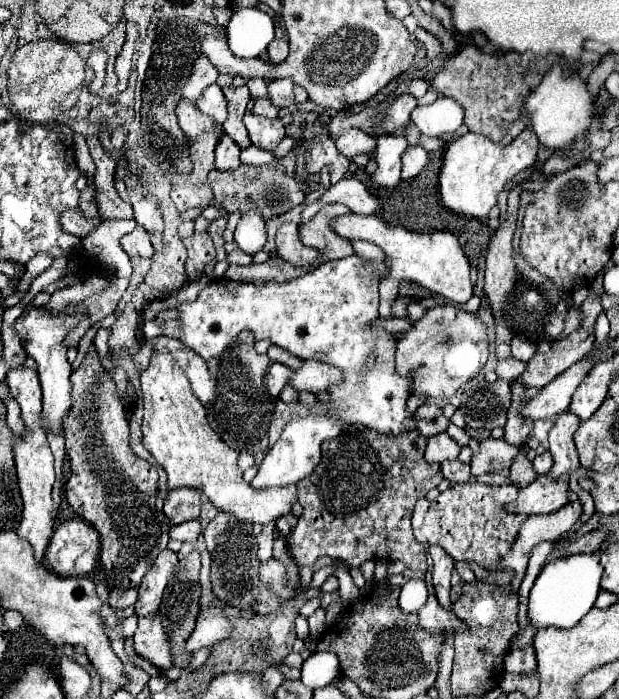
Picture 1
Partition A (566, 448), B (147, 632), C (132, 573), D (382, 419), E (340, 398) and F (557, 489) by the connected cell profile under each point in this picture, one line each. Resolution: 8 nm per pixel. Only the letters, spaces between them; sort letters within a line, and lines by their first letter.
A
B
C
D E
F

